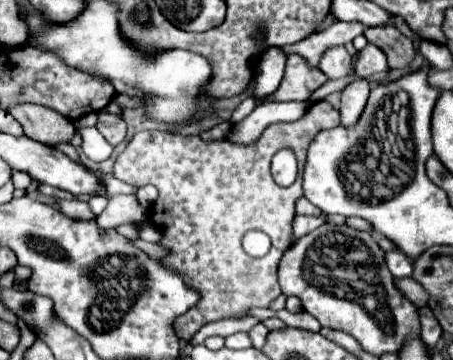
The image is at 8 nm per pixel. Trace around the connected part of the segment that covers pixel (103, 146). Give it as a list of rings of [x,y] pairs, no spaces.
[[[96,127],[82,129],[80,135],[82,135],[82,151],[86,153],[88,159],[100,163],[100,161],[106,161],[112,155],[114,147],[100,135],[100,131]]]

